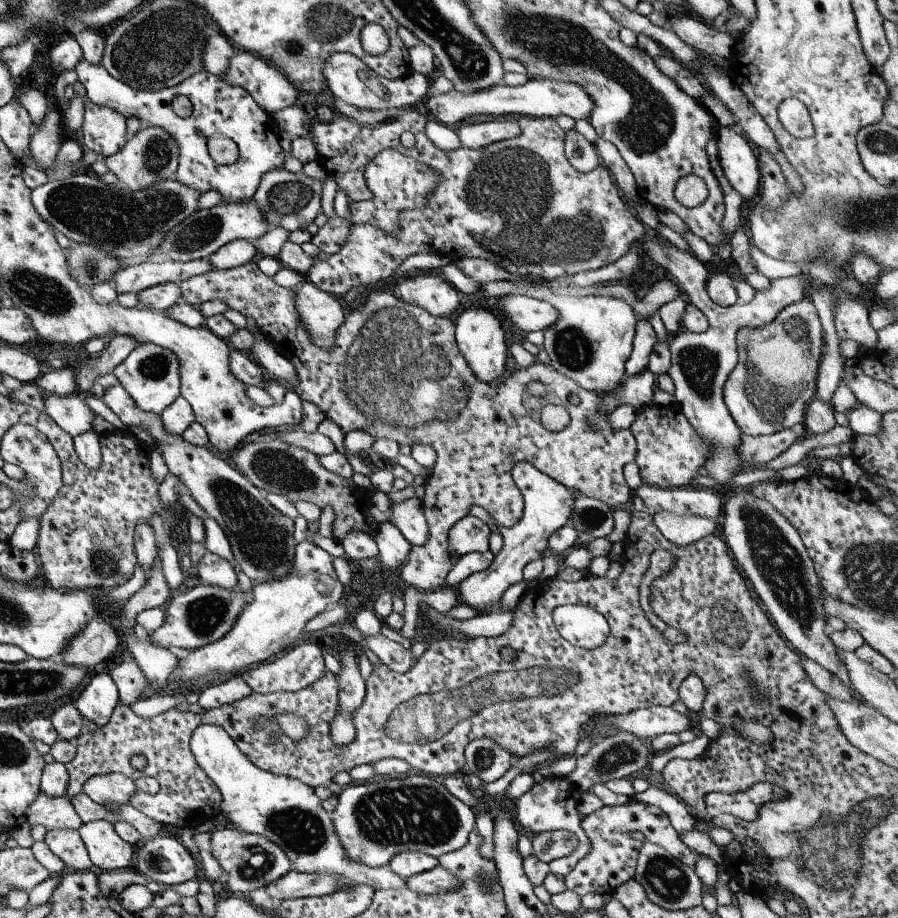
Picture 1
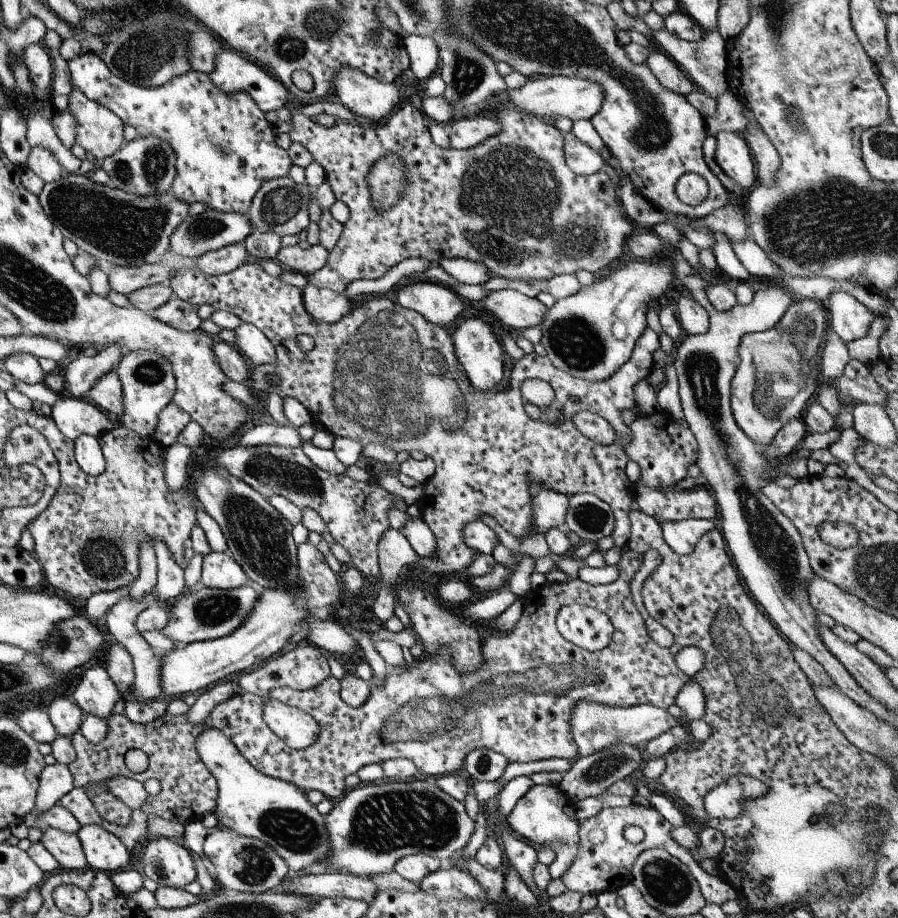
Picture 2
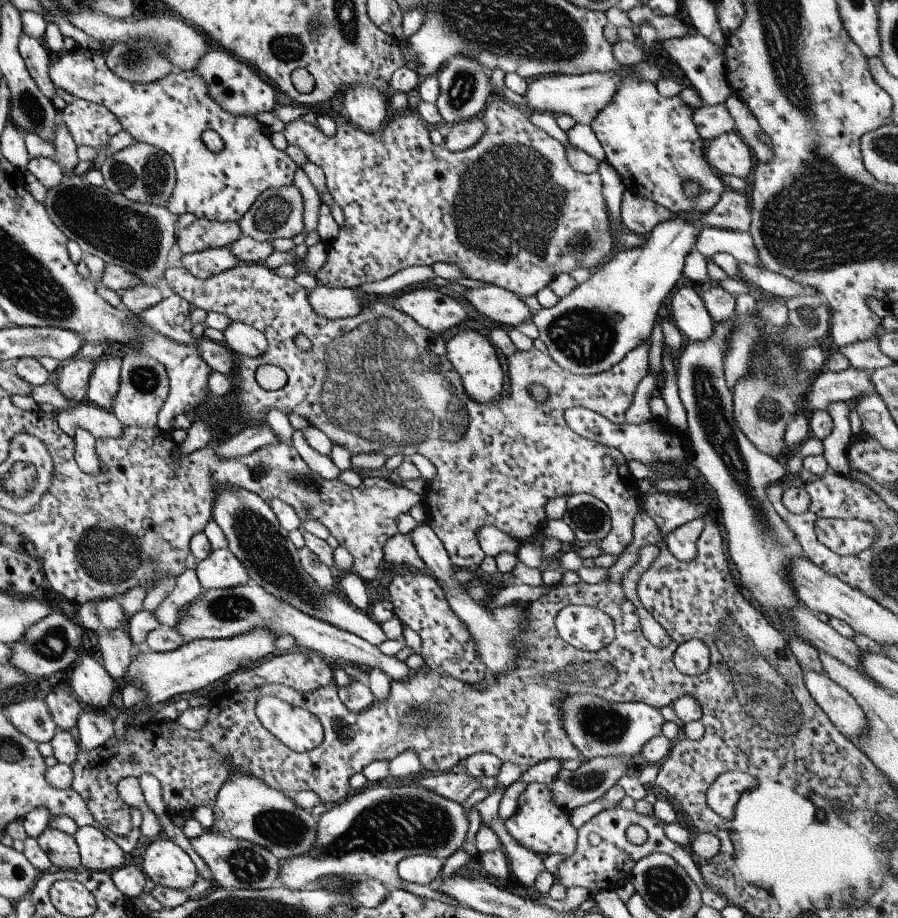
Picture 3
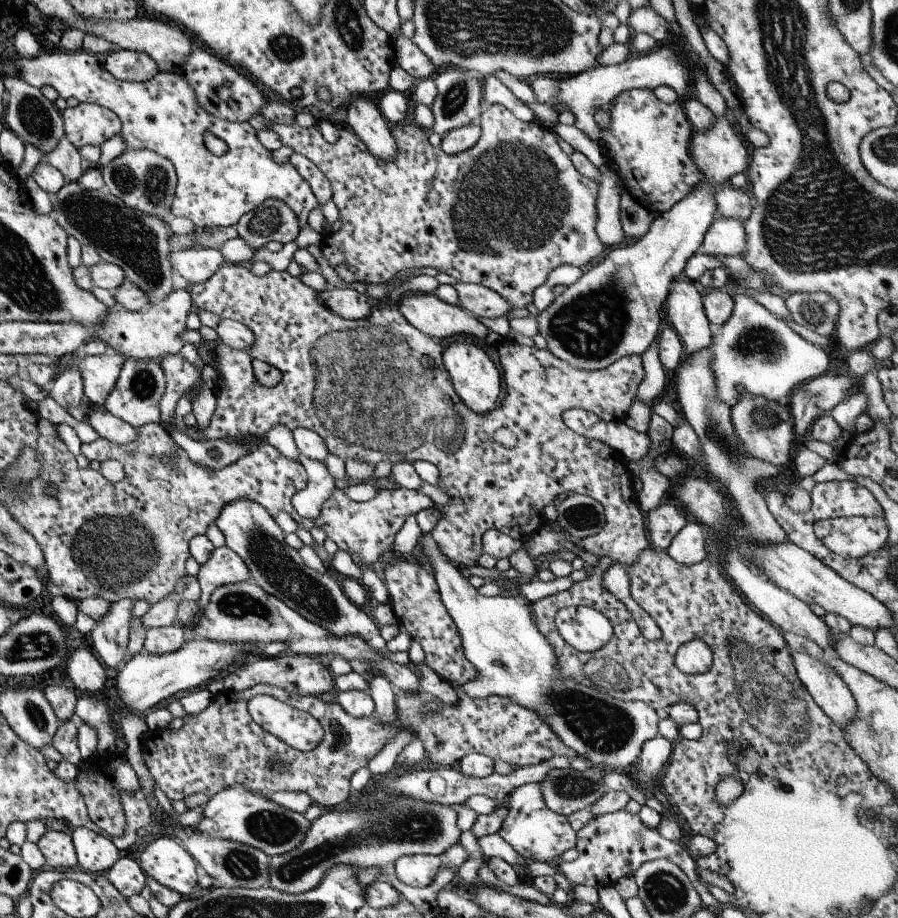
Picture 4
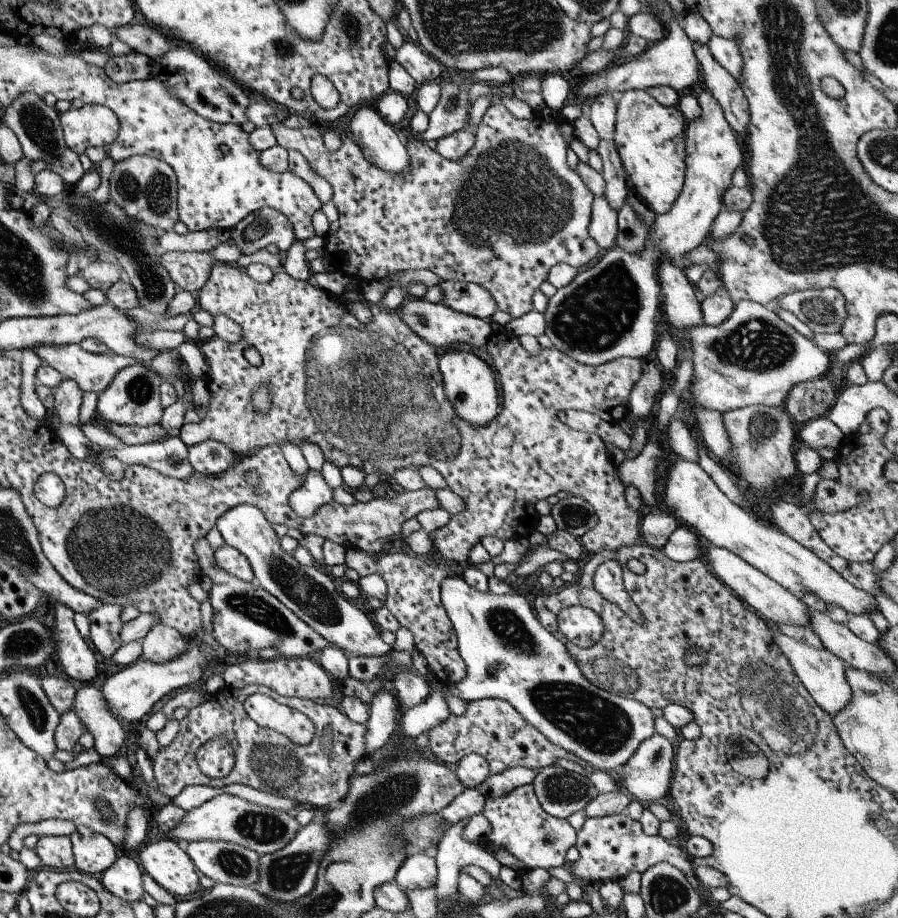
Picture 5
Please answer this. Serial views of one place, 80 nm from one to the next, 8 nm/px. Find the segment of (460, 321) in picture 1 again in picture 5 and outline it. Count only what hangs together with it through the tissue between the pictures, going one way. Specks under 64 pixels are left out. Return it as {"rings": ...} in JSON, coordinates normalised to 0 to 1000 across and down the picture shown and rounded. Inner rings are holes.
{"rings":[[[518,381],[496,383],[488,391],[488,402],[492,410],[492,419],[498,436],[507,451],[526,463],[541,463],[553,451],[553,423],[549,401],[540,392]]]}

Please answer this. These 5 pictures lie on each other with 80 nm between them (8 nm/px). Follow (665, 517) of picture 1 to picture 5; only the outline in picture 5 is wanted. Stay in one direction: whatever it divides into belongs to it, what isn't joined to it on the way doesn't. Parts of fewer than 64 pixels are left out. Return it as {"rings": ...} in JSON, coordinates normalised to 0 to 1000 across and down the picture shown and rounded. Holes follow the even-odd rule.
{"rings":[[[758,571],[737,595],[737,602],[748,611],[762,613],[781,609],[784,592],[769,575]]]}

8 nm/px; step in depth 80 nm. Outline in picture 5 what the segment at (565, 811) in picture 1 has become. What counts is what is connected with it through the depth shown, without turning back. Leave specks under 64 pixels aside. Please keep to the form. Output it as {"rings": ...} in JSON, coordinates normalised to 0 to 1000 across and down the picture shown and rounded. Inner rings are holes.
{"rings":[[[582,855],[553,869],[541,869],[537,885],[546,895],[547,904],[542,910],[539,924],[548,928],[556,923],[577,935],[588,948],[630,943],[629,927],[639,922],[641,905],[631,892],[609,887],[600,876],[591,855]]]}

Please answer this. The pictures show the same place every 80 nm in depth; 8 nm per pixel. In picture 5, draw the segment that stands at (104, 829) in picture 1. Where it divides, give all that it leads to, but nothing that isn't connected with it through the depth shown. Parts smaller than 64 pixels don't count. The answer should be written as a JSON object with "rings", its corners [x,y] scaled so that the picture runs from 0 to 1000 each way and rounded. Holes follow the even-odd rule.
{"rings":[[[86,899],[76,912],[82,943],[88,950],[108,955],[134,931],[134,926],[120,913],[96,900]]]}

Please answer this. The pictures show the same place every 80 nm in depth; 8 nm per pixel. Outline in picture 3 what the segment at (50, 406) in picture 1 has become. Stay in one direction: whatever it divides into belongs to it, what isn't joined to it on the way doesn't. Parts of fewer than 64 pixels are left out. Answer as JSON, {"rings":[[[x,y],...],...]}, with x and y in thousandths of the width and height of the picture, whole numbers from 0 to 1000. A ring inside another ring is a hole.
{"rings":[[[101,438],[84,439],[62,448],[62,461],[77,477],[82,476],[86,467],[99,469],[108,479],[112,476],[128,477],[136,474],[137,464],[126,450]]]}

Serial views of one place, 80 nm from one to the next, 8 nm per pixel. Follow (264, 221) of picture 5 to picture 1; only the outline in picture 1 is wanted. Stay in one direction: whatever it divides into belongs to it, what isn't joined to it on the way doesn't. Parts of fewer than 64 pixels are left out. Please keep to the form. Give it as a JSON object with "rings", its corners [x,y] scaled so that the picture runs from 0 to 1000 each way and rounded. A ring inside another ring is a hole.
{"rings":[[[320,184],[300,185],[291,192],[288,203],[282,211],[282,220],[286,222],[288,231],[293,233],[293,240],[297,242],[297,248],[313,246],[315,251],[324,254],[329,251],[337,251],[356,233],[356,214],[359,198],[342,194],[337,187],[324,190]]]}

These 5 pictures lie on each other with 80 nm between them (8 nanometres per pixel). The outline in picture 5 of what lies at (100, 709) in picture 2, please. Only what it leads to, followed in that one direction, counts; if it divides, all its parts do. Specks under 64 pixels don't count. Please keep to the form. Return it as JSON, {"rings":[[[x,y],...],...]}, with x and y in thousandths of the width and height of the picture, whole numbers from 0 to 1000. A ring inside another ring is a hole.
{"rings":[[[60,656],[58,692],[62,699],[62,712],[75,736],[86,743],[101,744],[108,736],[108,719],[105,708],[92,699],[81,675],[82,667]]]}

